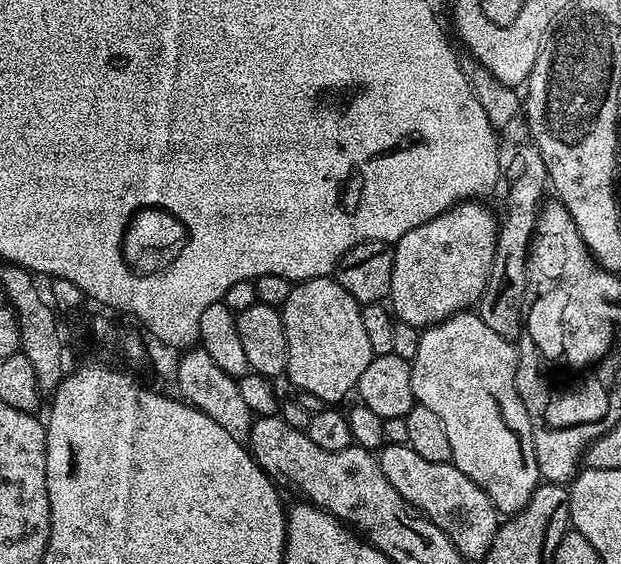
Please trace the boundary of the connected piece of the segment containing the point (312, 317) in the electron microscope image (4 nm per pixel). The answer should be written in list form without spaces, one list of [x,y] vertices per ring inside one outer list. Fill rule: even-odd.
[[[333,276],[317,277],[297,282],[291,288],[288,299],[280,307],[284,331],[288,339],[288,363],[285,376],[295,385],[295,390],[316,395],[326,403],[342,403],[346,396],[358,388],[360,375],[364,375],[368,363],[375,357],[368,343],[368,334],[364,332],[362,306]]]

